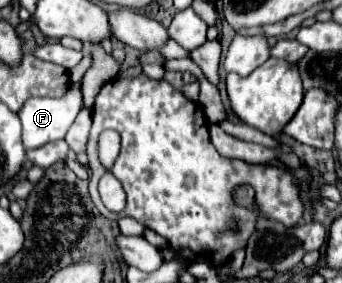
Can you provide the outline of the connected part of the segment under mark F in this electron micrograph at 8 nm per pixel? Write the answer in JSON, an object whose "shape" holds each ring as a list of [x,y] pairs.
{"shape":[[[80,82],[60,98],[30,98],[18,112],[22,122],[22,142],[28,150],[52,140],[62,140],[82,110]]]}

